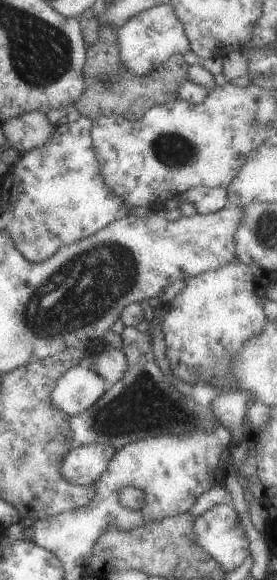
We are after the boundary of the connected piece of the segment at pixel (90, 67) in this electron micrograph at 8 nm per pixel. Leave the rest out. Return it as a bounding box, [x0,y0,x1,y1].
[73,25,189,121]

